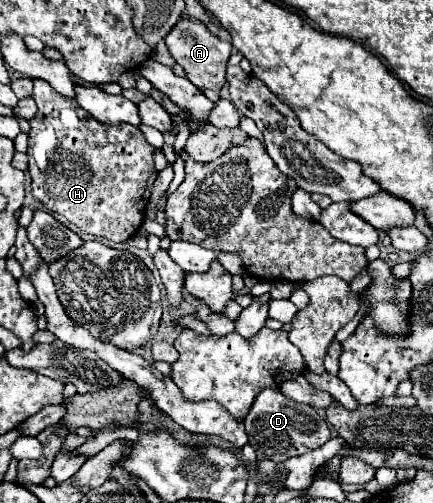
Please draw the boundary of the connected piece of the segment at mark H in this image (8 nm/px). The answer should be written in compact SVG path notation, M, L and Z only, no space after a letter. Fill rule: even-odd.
M34 80L32 98L38 104L36 118L30 120L30 134L28 134L28 172L32 178L32 194L40 200L48 212L56 212L64 216L68 222L78 226L80 230L112 240L112 242L126 242L136 234L136 230L144 222L144 208L150 200L152 184L158 176L154 168L154 152L140 128L130 124L108 126L100 124L76 100L68 100L50 88L44 80Z

